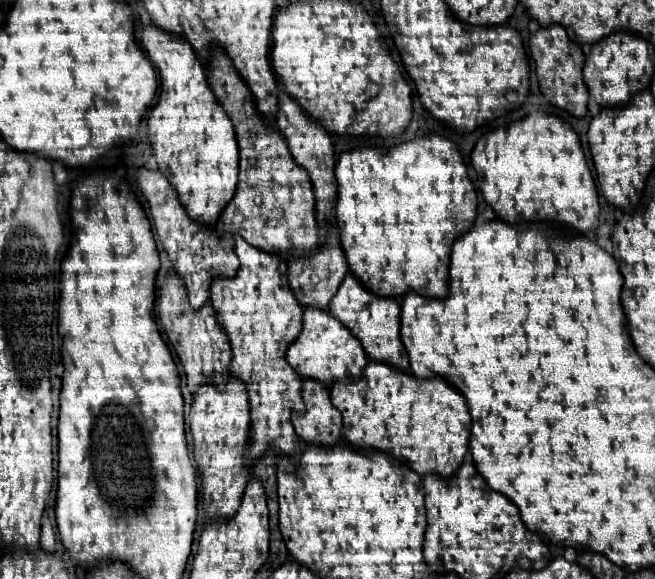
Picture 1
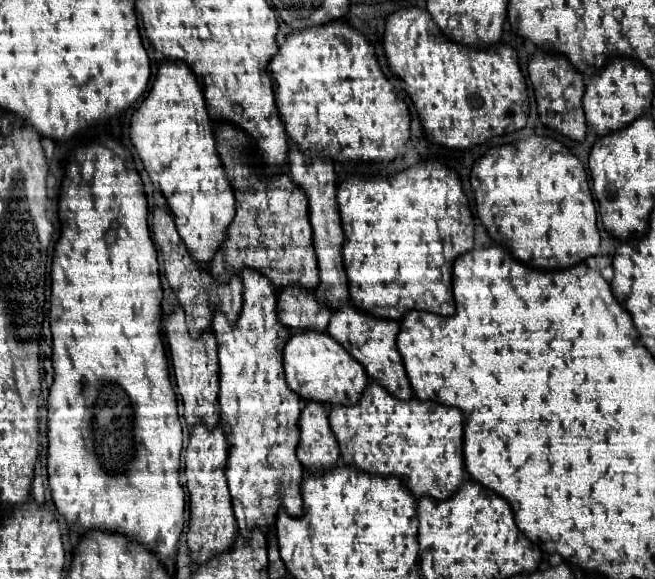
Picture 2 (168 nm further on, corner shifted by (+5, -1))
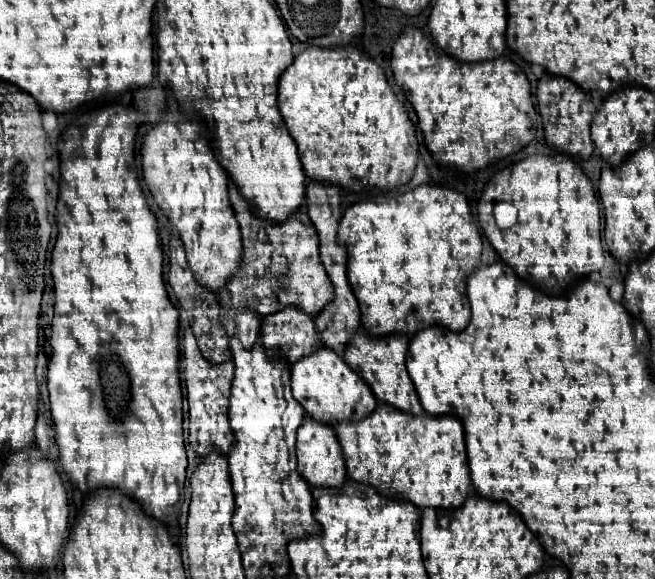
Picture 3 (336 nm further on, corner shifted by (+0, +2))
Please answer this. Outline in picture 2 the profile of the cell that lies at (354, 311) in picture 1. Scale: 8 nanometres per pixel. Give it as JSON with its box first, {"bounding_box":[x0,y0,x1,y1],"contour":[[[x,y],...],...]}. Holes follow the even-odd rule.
{"bounding_box":[327,305,413,399],"contour":[[[345,305],[345,307],[341,307],[341,311],[333,313],[333,317],[329,321],[329,327],[327,327],[327,333],[357,363],[363,365],[365,373],[375,383],[381,383],[393,397],[397,397],[397,399],[411,399],[413,397],[413,391],[411,391],[409,379],[405,375],[405,367],[403,367],[403,361],[401,361],[401,355],[399,355],[397,345],[395,345],[395,339],[397,339],[397,333],[399,333],[399,323],[397,321],[375,319],[371,315],[361,313],[359,309],[351,307],[351,305]]]}

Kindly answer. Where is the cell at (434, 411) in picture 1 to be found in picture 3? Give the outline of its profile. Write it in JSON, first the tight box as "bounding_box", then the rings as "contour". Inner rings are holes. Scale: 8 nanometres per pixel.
{"bounding_box":[336,402,470,508],"contour":[[[380,402],[374,412],[358,422],[338,422],[336,436],[344,452],[348,478],[366,482],[386,496],[402,498],[418,508],[458,508],[470,492],[464,426],[456,416],[412,416]]]}

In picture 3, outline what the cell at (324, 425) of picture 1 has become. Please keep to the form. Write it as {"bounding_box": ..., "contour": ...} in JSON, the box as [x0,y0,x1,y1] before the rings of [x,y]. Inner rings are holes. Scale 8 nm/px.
{"bounding_box":[296,416,346,488],"contour":[[[306,416],[302,426],[298,428],[296,456],[298,456],[298,472],[312,486],[334,488],[334,484],[342,484],[346,480],[346,464],[344,464],[342,448],[338,444],[338,438],[330,424],[324,424],[324,422],[314,420],[312,416]]]}

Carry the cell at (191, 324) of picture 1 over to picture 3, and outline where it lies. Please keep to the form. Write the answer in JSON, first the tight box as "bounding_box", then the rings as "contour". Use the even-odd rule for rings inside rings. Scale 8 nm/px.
{"bounding_box":[182,328,234,456],"contour":[[[186,328],[182,344],[184,344],[184,378],[186,378],[188,404],[190,404],[190,420],[188,420],[190,444],[198,456],[206,456],[212,448],[228,454],[230,444],[234,442],[234,436],[228,424],[228,398],[230,398],[230,384],[234,378],[234,364],[232,360],[224,364],[206,362],[206,358],[200,354],[196,346],[192,328]]]}

